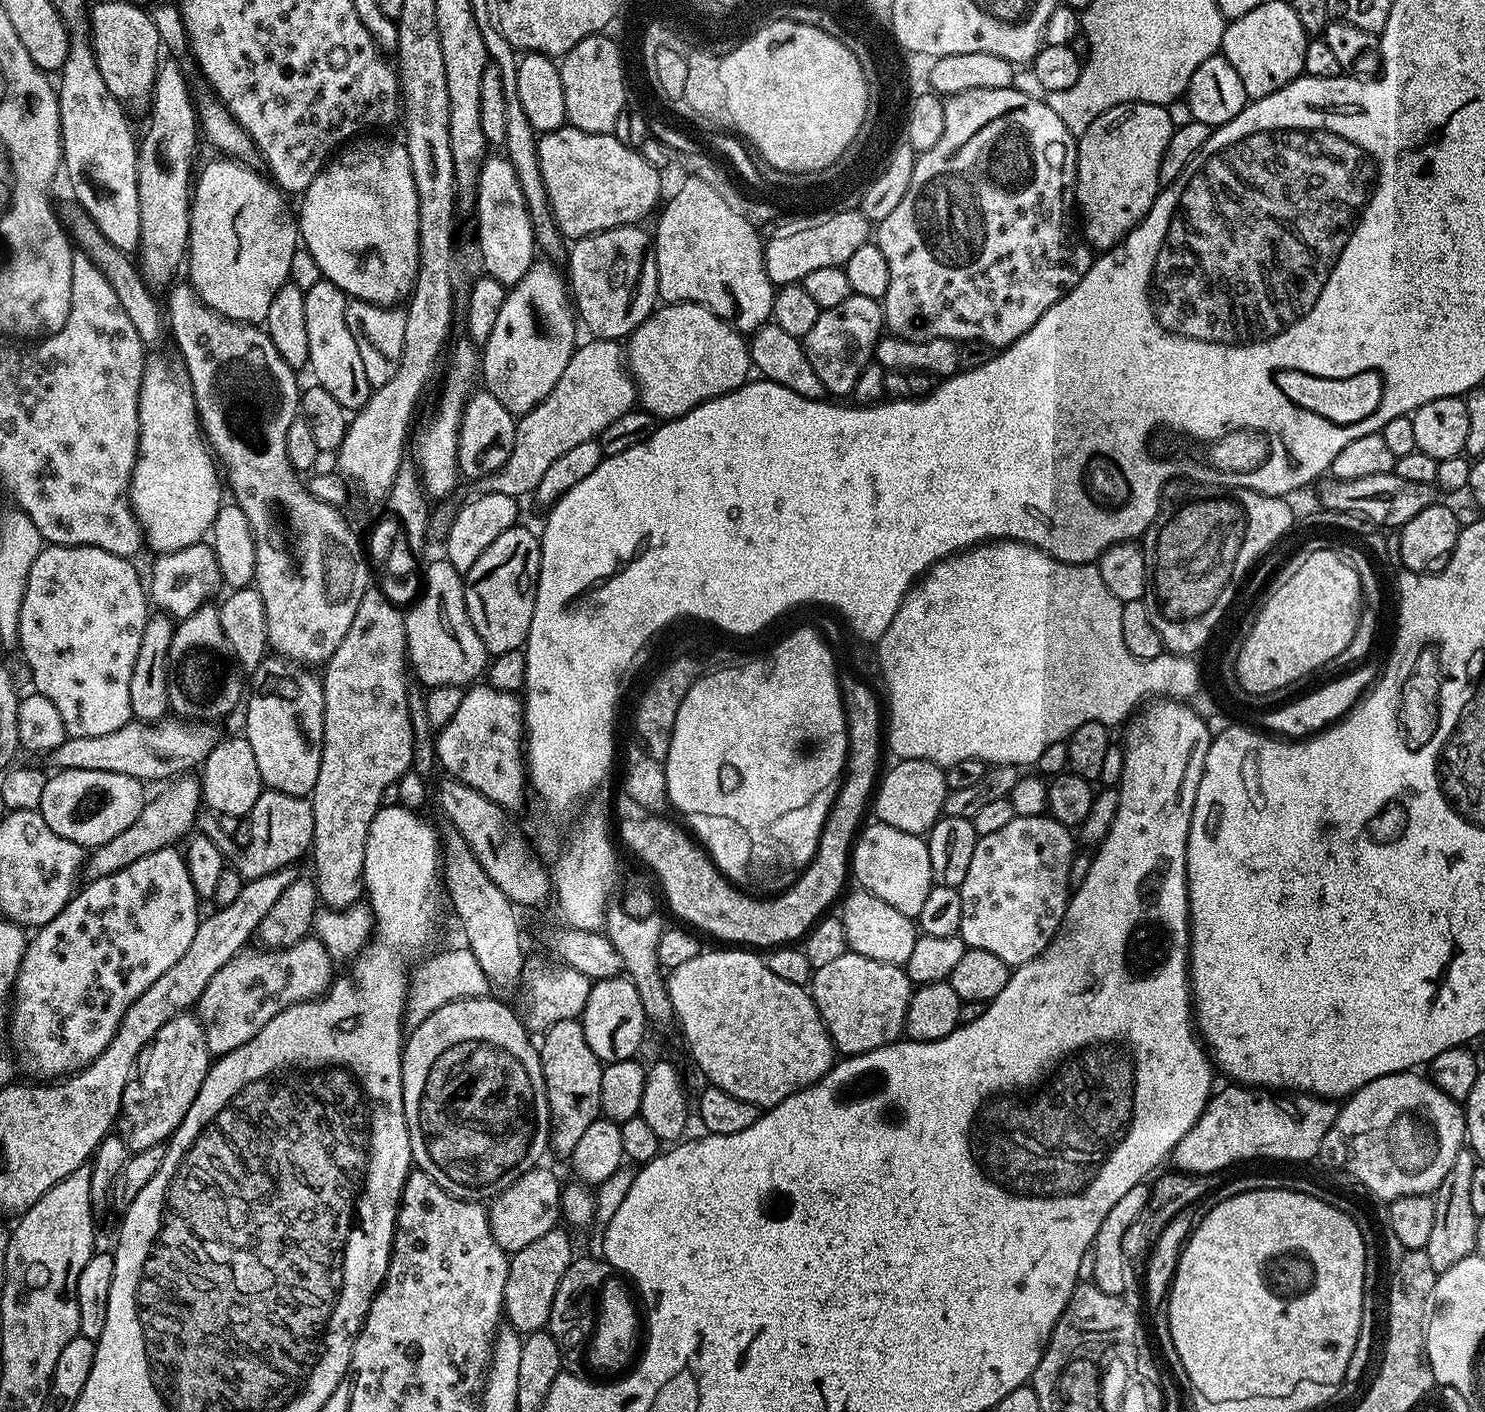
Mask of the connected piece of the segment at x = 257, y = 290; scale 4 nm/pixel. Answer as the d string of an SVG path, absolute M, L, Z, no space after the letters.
M216 158L212 160L204 169L199 169L198 177L194 182L192 191L192 209L190 210L190 222L188 223L188 251L186 253L186 269L188 268L187 283L200 295L200 301L208 308L214 309L218 314L222 314L227 320L237 320L240 324L263 325L270 314L270 302L274 302L274 294L283 284L289 283L292 272L292 259L296 256L296 244L298 248L298 220L290 209L284 205L285 193L277 188L271 179L259 176L247 163L233 160L231 158Z

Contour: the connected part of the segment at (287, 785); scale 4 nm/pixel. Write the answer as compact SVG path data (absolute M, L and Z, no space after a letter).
M272 658L255 673L256 689L252 692L252 697L248 700L248 708L243 709L244 727L242 735L245 740L250 742L250 750L254 750L254 758L258 762L258 774L262 778L265 789L281 792L282 794L294 794L295 796L307 797L314 790L314 782L318 782L318 766L322 758L322 742L324 741L324 686L319 675L311 676L311 671L296 670L300 672L291 672L289 665L283 659Z

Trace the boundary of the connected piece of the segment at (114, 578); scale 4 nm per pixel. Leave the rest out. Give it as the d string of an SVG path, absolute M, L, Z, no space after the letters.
M66 544L46 546L34 558L34 566L30 566L30 578L26 582L26 598L22 598L22 618L20 619L19 651L24 651L24 660L32 671L32 685L35 691L40 692L50 702L62 718L64 731L68 736L97 736L110 734L110 730L118 730L123 724L133 719L130 706L130 678L134 674L134 662L138 658L138 642L142 642L142 630L150 615L150 600L146 595L146 584L136 573L131 559L115 556L101 548L82 548Z

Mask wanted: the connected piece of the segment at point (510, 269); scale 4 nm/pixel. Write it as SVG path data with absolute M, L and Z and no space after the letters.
M489 155L480 168L480 176L476 180L476 244L480 247L480 260L484 263L483 271L500 281L505 286L511 286L520 281L530 270L530 266L537 259L536 232L532 229L534 217L528 210L528 203L522 194L522 186L518 180L518 174L510 163L507 155Z

